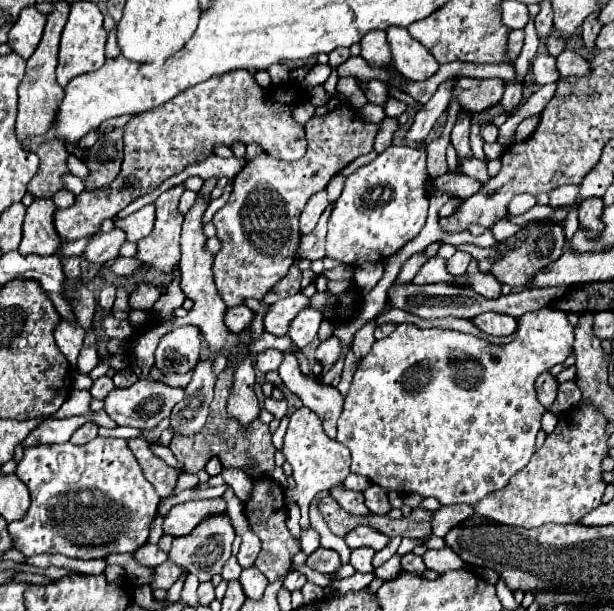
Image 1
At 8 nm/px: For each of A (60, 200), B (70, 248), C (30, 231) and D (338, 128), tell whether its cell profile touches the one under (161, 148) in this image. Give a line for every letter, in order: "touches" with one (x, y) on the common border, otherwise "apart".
A: touches (68, 206)
B: touches (78, 239)
C: touches (53, 225)
D: touches (288, 160)

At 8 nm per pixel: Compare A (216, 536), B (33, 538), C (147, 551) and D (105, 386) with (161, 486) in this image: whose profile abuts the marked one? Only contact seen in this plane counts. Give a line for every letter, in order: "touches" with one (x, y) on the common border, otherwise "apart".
A: apart
B: touches (142, 470)
C: apart
D: apart

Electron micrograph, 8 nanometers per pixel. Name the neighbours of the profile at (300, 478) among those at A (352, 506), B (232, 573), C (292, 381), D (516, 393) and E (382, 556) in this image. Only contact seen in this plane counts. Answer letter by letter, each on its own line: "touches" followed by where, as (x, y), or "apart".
A: touches (334, 484)
B: apart
C: touches (320, 422)
D: touches (349, 452)
E: apart

